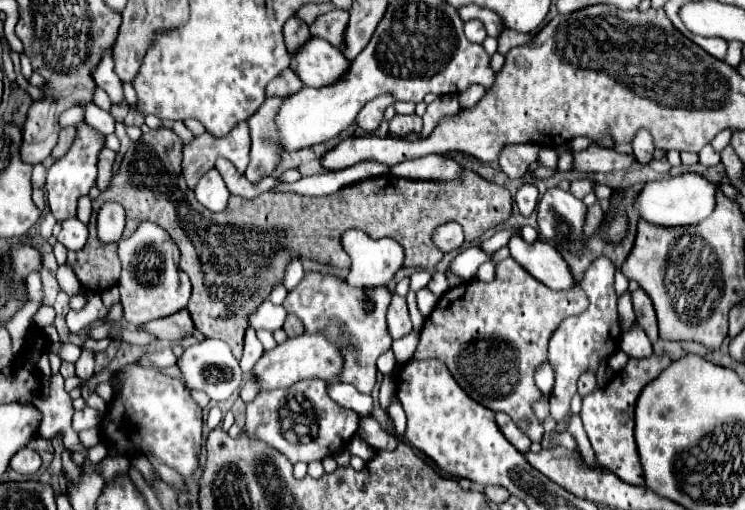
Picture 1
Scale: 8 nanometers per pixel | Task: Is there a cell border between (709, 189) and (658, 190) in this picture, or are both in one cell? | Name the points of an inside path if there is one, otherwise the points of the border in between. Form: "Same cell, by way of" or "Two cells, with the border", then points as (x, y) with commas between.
Same cell, by way of (684, 192)

